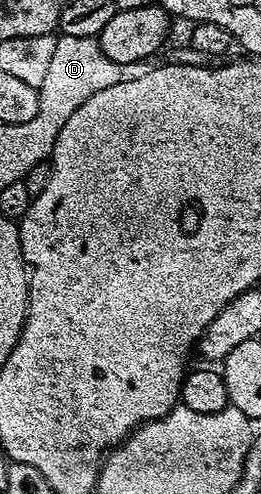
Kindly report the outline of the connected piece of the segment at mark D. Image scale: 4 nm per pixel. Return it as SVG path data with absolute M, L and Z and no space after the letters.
M58 36L55 51L47 69L43 85L38 87L38 113L33 117L39 121L39 129L55 133L55 129L65 127L73 111L77 111L86 100L108 87L113 87L123 79L123 67L113 63L99 47L98 40L83 36Z

